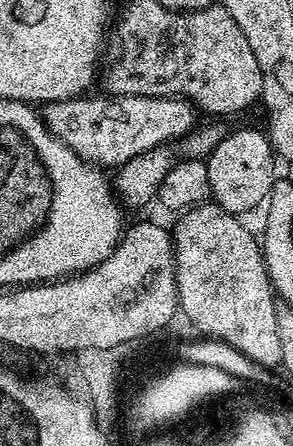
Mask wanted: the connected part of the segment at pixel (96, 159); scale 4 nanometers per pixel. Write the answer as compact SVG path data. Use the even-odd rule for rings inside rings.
M85 94L69 100L45 103L42 115L45 126L63 144L70 146L83 160L93 166L115 170L130 158L144 154L146 150L187 136L198 124L197 109L184 98L92 95Z

